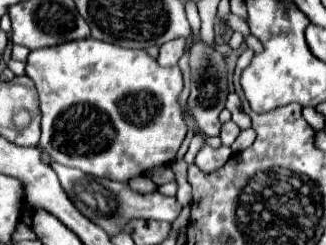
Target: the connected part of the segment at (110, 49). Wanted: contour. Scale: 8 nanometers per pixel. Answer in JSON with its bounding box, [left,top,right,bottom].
[25,37,187,183]

